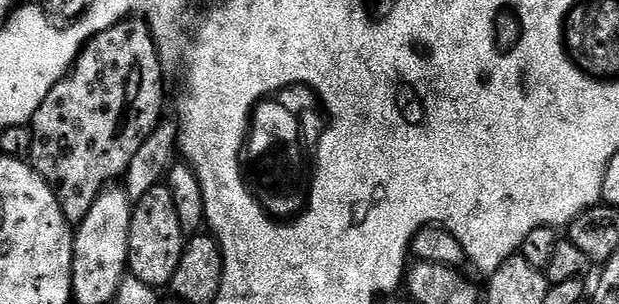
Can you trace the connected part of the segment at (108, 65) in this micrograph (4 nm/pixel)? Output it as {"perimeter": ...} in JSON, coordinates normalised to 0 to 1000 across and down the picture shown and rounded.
{"perimeter":[[[221,56],[192,63],[187,82],[168,95],[168,109],[145,118],[111,240],[58,359],[47,408],[55,461],[45,533],[87,628],[103,714],[116,740],[132,734],[136,714],[142,714],[142,688],[149,688],[166,628],[183,605],[178,602],[183,589],[195,592],[202,579],[226,477],[233,477],[255,408],[263,401],[262,349],[268,339],[268,299],[262,289],[262,230],[265,211],[255,184],[255,148],[242,86]]]}

